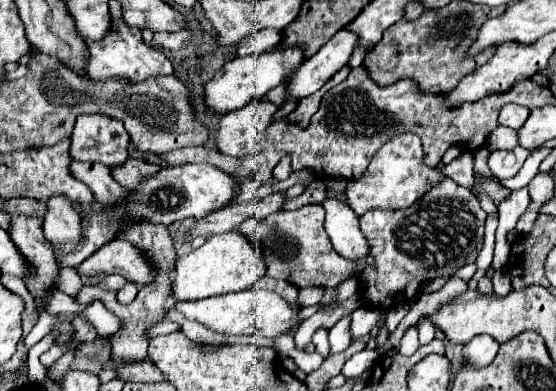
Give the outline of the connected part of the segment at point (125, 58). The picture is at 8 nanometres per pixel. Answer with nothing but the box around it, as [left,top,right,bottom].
[86,21,174,83]

